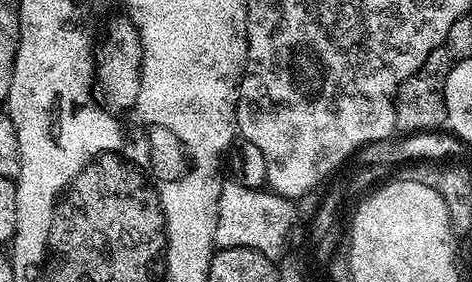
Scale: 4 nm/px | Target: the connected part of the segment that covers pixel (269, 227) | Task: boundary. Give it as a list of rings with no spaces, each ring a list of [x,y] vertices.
[[[235,181],[225,182],[220,189],[220,213],[216,222],[216,247],[245,247],[279,261],[289,254],[288,234],[296,211],[293,200],[277,195],[271,189],[247,187]]]

